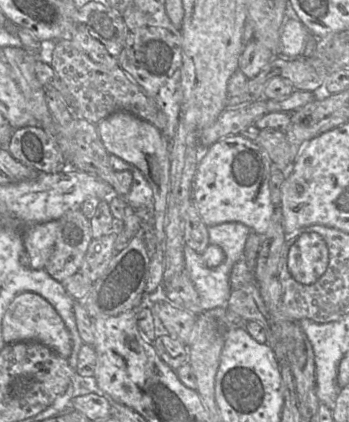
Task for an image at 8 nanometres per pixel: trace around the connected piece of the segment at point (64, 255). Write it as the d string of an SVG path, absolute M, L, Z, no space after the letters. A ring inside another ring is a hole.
M80 209L67 211L58 223L54 248L44 270L63 282L79 271L93 237L90 220Z

